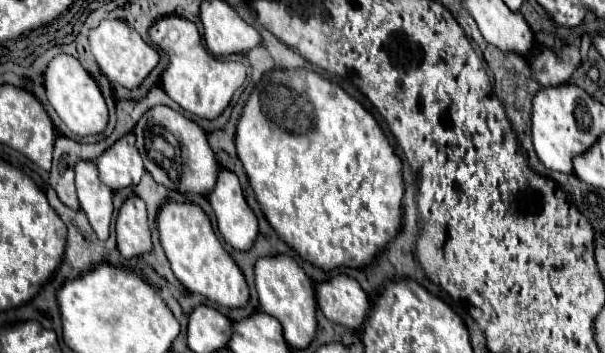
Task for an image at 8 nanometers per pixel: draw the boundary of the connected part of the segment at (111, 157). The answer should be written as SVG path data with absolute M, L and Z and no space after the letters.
M134 134L120 138L108 152L104 152L96 160L96 166L100 170L100 180L114 192L138 184L142 174L146 172L136 148Z

